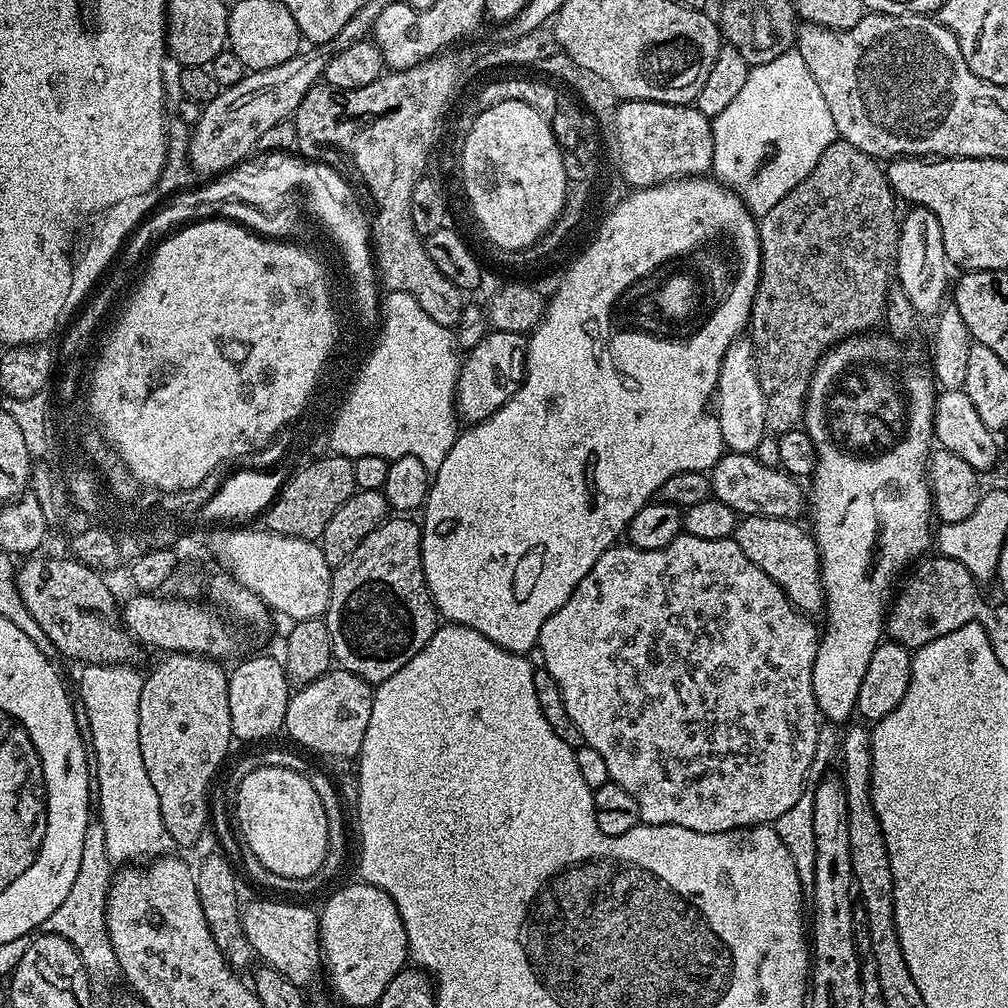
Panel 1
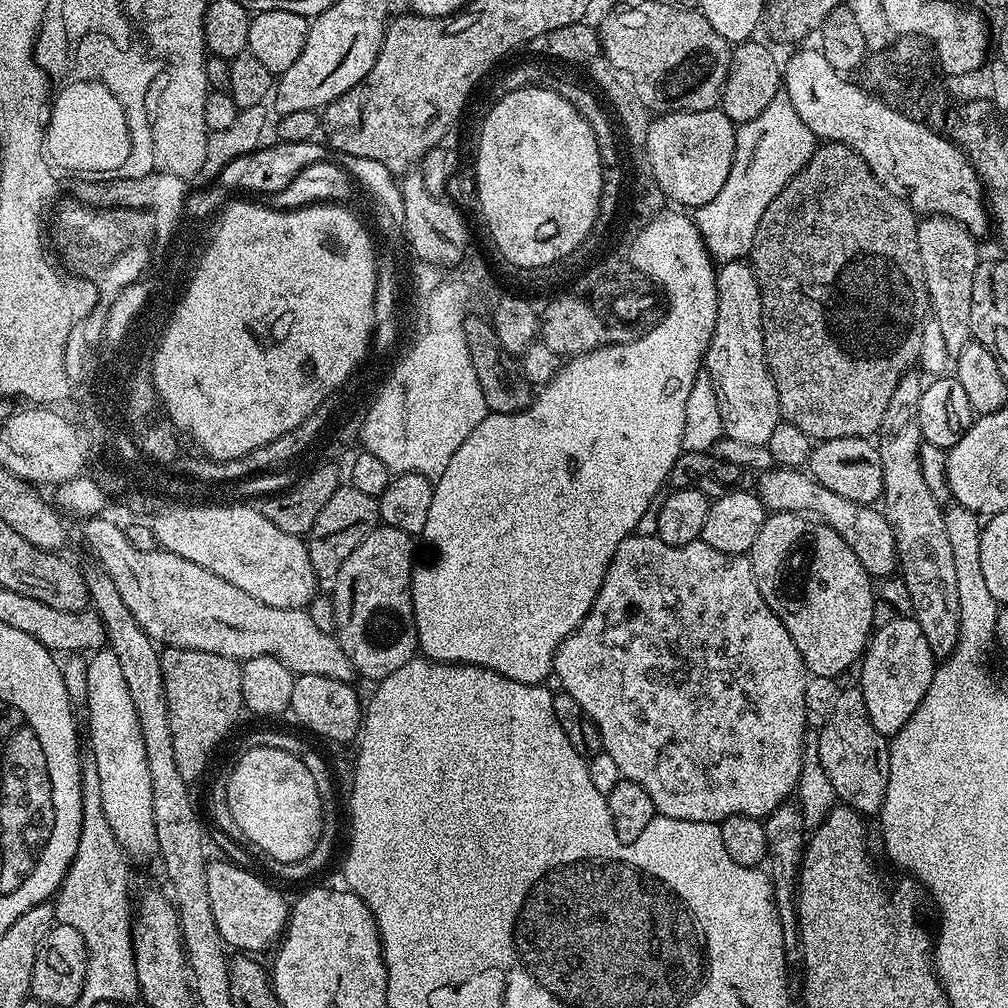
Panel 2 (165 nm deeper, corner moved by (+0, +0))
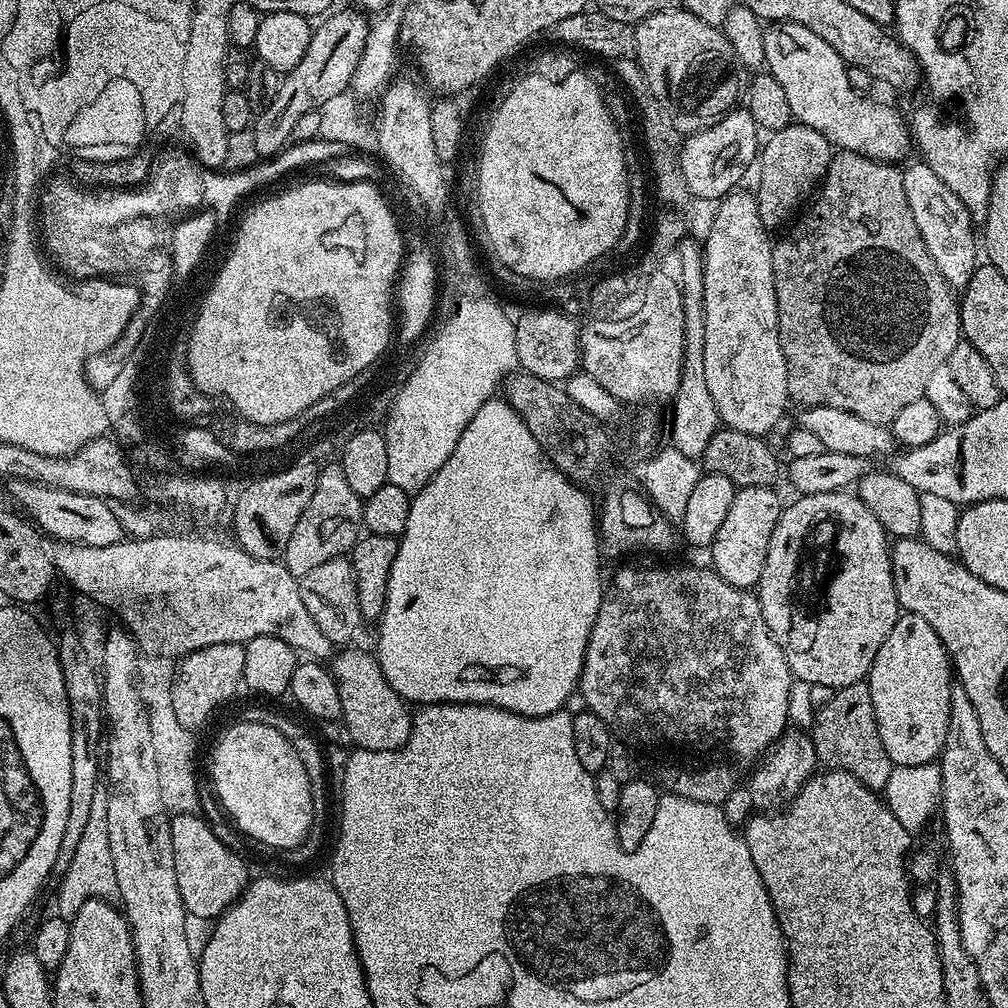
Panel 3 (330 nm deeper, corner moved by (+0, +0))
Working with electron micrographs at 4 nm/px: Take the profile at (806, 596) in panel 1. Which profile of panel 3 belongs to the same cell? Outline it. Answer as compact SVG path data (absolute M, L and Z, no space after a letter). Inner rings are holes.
M848 490L832 493L801 495L792 505L781 511L778 522L774 526L774 534L770 534L770 550L766 550L766 566L762 566L762 578L758 585L758 595L762 606L762 618L766 626L776 637L786 654L786 662L793 677L805 686L828 686L833 690L845 688L851 684L861 683L867 677L870 666L874 662L874 654L878 654L878 646L886 642L886 634L894 630L894 622L902 615L898 602L898 594L894 590L892 562L890 559L890 537L885 532L882 522L874 518L874 514L861 502L860 497Z

